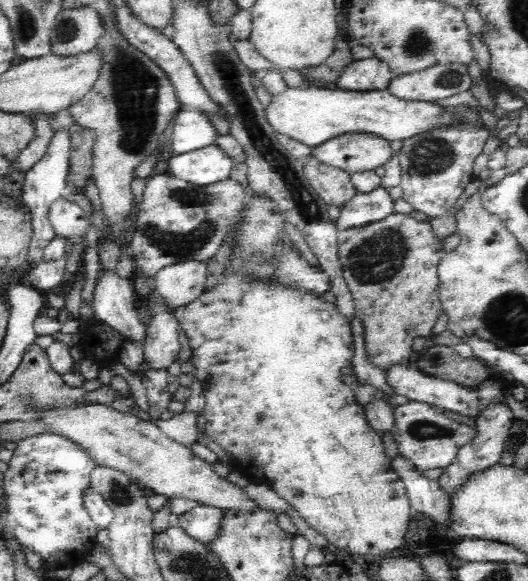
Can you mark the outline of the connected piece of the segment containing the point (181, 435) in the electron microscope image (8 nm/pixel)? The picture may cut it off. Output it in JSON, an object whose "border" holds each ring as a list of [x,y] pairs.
{"border":[[[185,410],[170,419],[159,419],[153,424],[157,425],[167,437],[191,449],[191,446],[197,443],[199,434],[196,426],[197,416],[198,413]]]}

